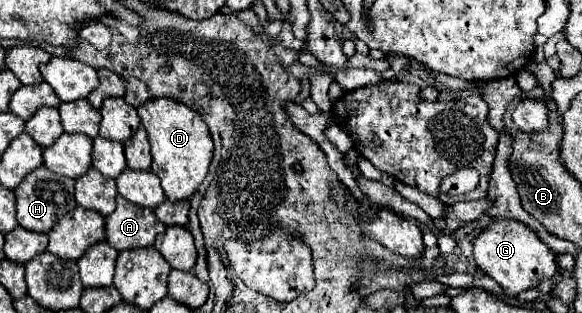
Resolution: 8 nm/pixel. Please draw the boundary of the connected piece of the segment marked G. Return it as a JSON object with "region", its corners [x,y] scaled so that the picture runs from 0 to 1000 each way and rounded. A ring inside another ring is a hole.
{"region":[[[851,703],[813,767],[813,818],[820,850],[857,901],[875,946],[888,946],[899,927],[919,920],[926,901],[954,888],[960,875],[957,818],[909,735],[902,716],[885,703]]]}

